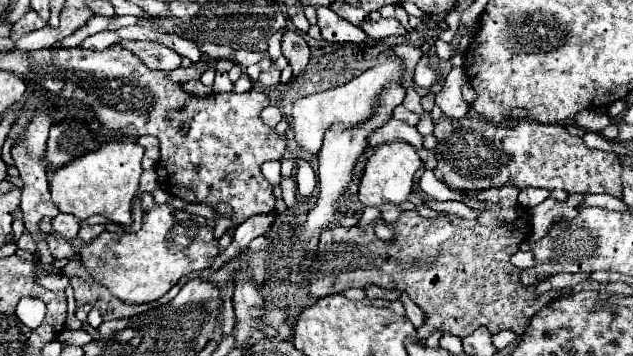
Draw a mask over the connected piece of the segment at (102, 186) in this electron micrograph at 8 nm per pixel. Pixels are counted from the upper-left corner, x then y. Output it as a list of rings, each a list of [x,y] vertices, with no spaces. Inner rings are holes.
[[[107,143],[99,151],[87,153],[85,157],[59,167],[49,183],[51,199],[59,211],[71,213],[79,219],[103,215],[115,223],[131,225],[131,201],[139,189],[139,177],[143,173],[141,157],[143,147],[139,143]]]

